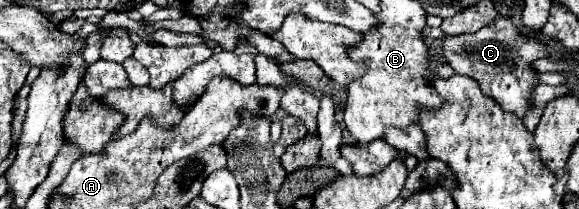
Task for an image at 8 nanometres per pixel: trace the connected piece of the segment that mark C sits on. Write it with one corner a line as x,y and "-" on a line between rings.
498,16
490,26
484,26
474,34
446,36
442,40
442,56
456,74
474,78
480,84
480,90
496,100
506,112
524,118
530,108
530,92
538,84
538,72
532,68
532,62
550,58
550,52
540,40
520,32
510,16

